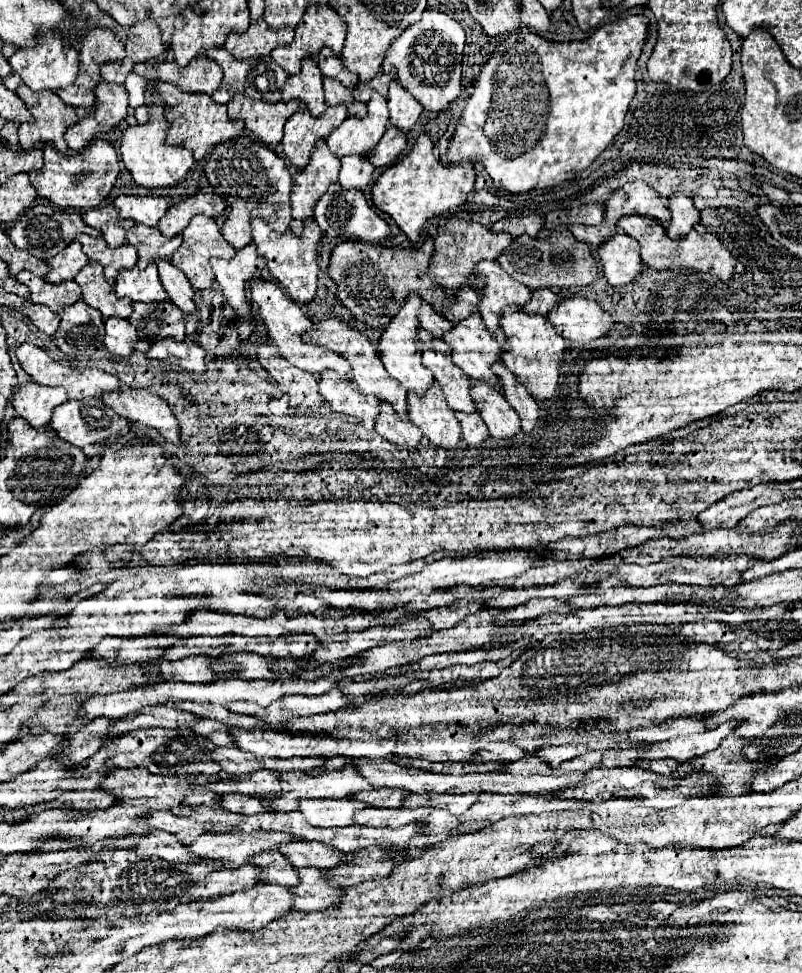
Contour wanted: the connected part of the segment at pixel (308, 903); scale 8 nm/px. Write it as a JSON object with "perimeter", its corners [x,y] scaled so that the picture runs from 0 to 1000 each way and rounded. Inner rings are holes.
{"perimeter":[[[379,892],[372,894],[372,900],[374,900],[374,909],[362,915],[367,921],[364,935],[397,937],[424,927],[424,913],[411,913],[406,909],[404,894]]]}

